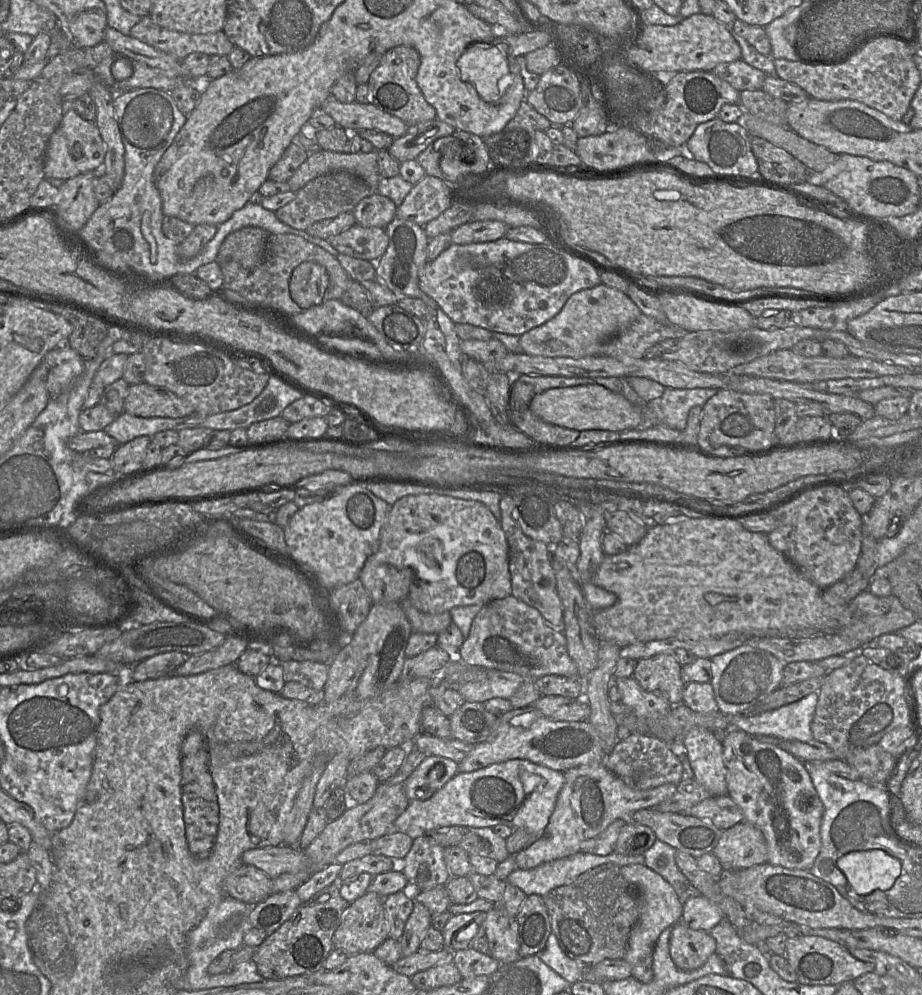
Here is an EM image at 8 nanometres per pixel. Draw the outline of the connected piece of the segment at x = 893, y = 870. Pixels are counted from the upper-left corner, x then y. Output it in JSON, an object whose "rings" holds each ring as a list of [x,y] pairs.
{"rings":[[[882,850],[851,852],[837,861],[837,866],[844,874],[850,888],[858,895],[869,895],[875,890],[890,889],[901,874],[901,862]]]}

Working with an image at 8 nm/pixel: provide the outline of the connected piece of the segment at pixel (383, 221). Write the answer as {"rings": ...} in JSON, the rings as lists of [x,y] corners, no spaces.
{"rings":[[[373,192],[357,204],[353,213],[356,224],[385,228],[396,217],[397,207],[390,198]]]}

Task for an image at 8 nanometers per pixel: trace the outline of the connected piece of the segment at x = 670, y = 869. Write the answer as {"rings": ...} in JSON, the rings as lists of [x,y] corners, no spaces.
{"rings":[[[656,839],[643,854],[644,864],[670,883],[683,903],[691,895],[699,894],[695,893],[695,889],[676,864],[676,853],[677,850],[674,847]]]}

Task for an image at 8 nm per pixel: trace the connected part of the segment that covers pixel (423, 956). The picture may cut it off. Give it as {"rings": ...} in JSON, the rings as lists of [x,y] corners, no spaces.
{"rings":[[[446,948],[436,952],[419,950],[409,956],[401,957],[391,968],[397,973],[411,978],[416,973],[435,965],[453,962],[453,957],[454,952]]]}

